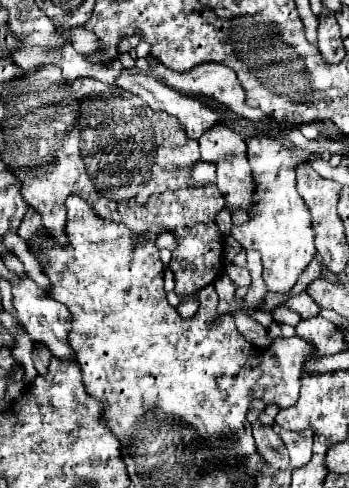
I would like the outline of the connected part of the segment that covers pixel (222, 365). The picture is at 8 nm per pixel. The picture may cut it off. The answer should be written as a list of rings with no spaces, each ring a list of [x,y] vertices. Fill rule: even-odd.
[[[71,195],[65,202],[66,211],[68,211],[68,221],[66,221],[66,229],[64,229],[64,235],[68,239],[68,245],[60,245],[52,235],[48,233],[40,233],[40,235],[34,235],[28,243],[28,249],[30,253],[36,257],[36,261],[40,263],[44,275],[50,279],[50,289],[46,291],[48,297],[64,303],[70,311],[70,347],[74,349],[76,353],[76,361],[82,369],[82,383],[86,387],[86,391],[96,397],[96,399],[102,399],[106,401],[106,409],[102,413],[102,421],[104,425],[122,441],[126,443],[134,429],[144,421],[144,411],[150,411],[152,407],[162,407],[164,415],[166,417],[174,417],[174,419],[184,419],[186,423],[192,423],[196,427],[196,433],[204,439],[222,439],[222,437],[230,437],[230,435],[242,435],[246,427],[250,427],[250,423],[246,421],[246,413],[248,413],[248,407],[250,407],[250,401],[252,399],[264,399],[266,403],[276,403],[280,407],[290,407],[296,403],[298,399],[298,393],[300,393],[300,369],[302,369],[302,361],[306,361],[306,357],[310,357],[316,349],[314,345],[310,345],[308,341],[304,341],[302,337],[294,335],[290,339],[286,337],[278,337],[268,349],[258,349],[258,347],[252,347],[236,329],[234,325],[234,319],[230,315],[220,315],[218,313],[219,298],[216,293],[214,284],[211,283],[204,287],[199,293],[199,305],[198,311],[194,317],[188,317],[184,319],[166,299],[166,291],[164,291],[164,285],[162,285],[162,261],[158,257],[158,247],[155,245],[156,238],[162,233],[172,233],[170,229],[164,226],[152,225],[148,228],[148,237],[145,240],[138,240],[134,237],[134,233],[114,221],[108,221],[108,219],[102,219],[87,202],[77,195]]]

